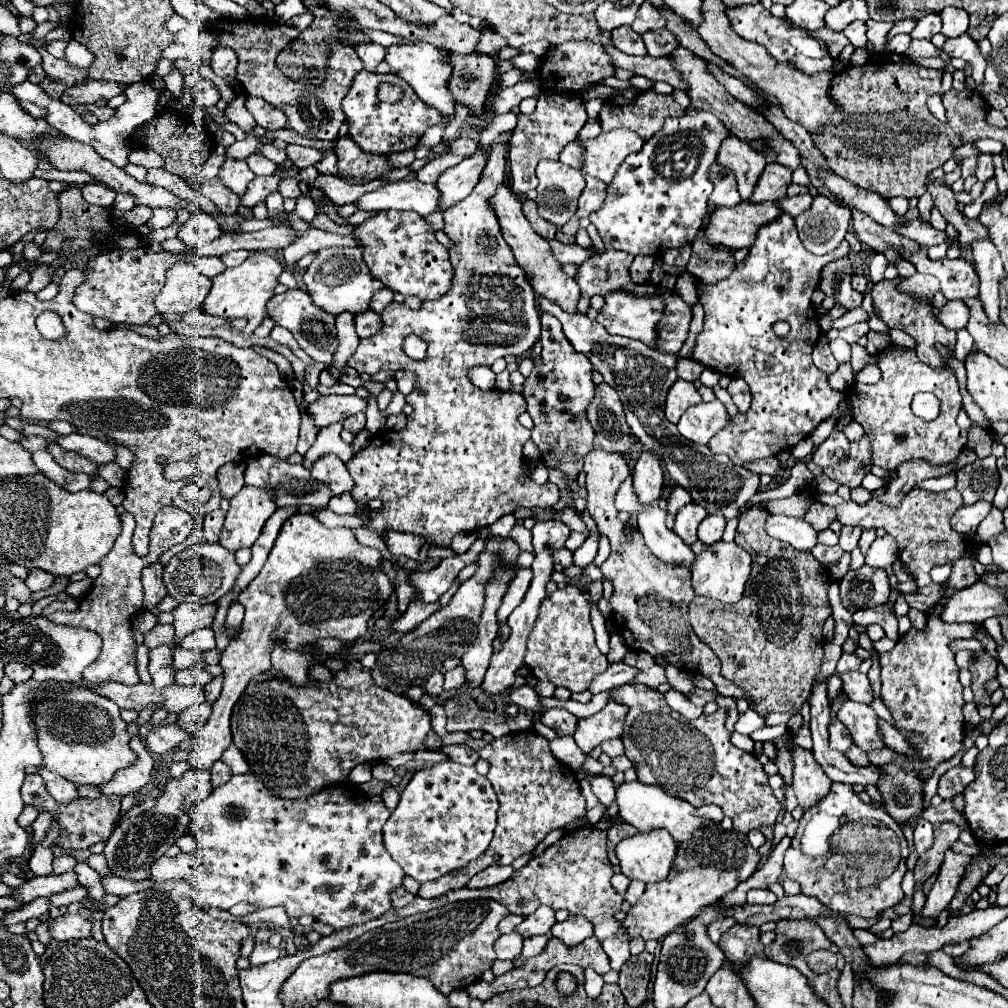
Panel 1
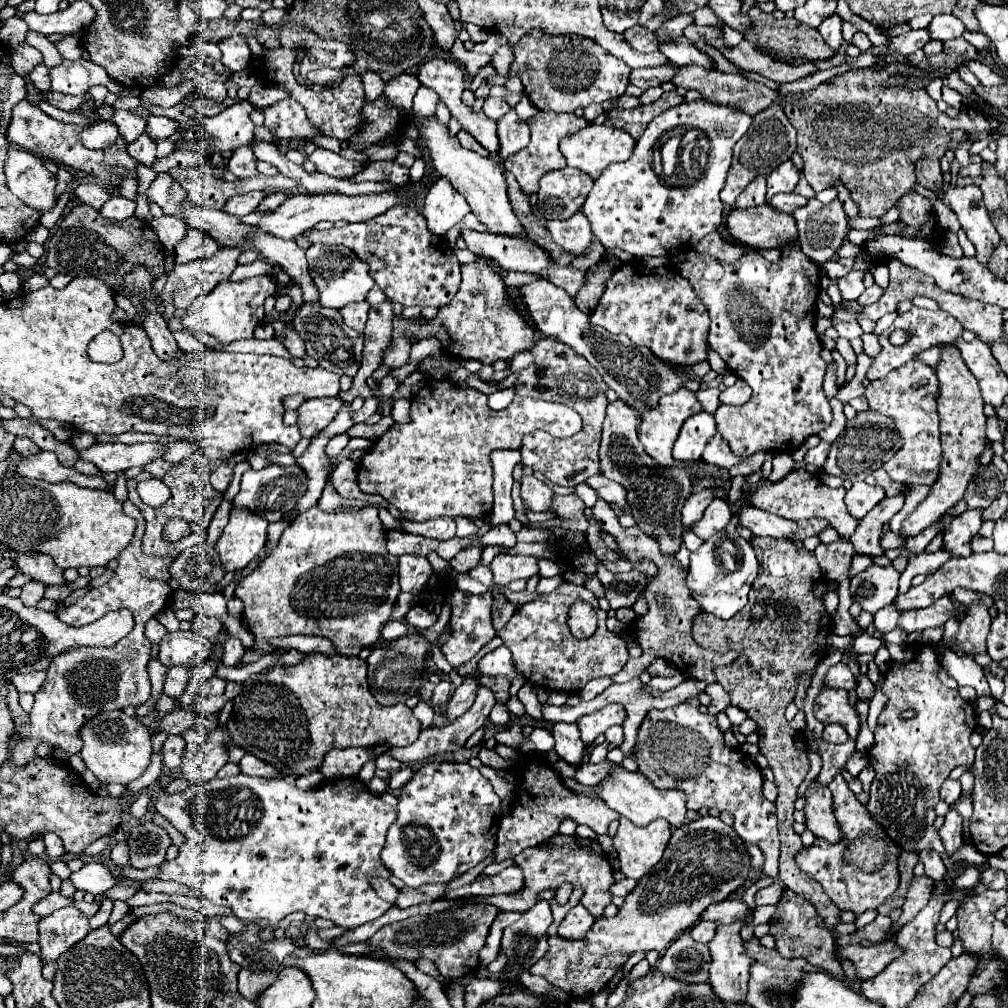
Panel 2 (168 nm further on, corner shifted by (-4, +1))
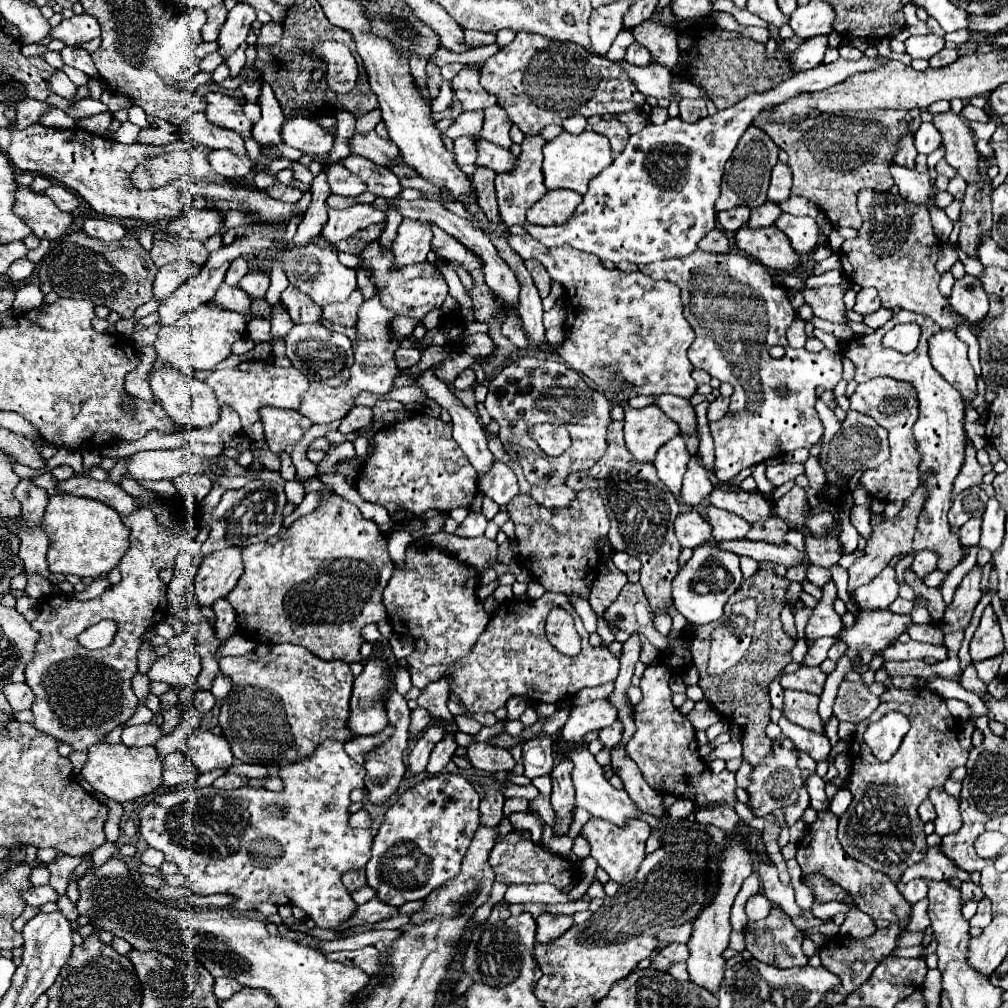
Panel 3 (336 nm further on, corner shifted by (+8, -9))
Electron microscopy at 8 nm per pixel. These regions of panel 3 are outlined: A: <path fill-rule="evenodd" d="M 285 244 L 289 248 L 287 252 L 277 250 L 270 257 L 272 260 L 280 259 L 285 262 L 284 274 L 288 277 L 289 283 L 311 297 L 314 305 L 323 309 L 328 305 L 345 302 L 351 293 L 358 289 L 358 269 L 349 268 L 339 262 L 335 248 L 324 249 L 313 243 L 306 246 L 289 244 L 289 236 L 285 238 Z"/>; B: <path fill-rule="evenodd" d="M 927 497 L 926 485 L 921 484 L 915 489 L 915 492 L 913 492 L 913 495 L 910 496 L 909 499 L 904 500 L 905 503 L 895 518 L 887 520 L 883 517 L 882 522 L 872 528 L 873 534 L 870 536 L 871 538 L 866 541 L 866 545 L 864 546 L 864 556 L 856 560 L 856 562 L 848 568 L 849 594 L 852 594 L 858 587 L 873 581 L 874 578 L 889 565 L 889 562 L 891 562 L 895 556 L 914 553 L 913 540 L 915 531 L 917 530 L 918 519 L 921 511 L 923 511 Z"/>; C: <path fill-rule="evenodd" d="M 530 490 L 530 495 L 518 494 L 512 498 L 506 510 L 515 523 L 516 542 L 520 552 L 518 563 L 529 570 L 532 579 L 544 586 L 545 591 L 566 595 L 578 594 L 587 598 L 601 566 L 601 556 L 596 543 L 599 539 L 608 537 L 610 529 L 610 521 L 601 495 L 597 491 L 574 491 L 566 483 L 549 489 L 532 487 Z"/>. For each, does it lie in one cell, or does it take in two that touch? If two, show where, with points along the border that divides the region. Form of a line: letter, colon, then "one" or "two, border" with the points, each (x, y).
A: one
B: one
C: two, border (579, 491), (571, 503), (563, 507), (546, 507), (529, 495)

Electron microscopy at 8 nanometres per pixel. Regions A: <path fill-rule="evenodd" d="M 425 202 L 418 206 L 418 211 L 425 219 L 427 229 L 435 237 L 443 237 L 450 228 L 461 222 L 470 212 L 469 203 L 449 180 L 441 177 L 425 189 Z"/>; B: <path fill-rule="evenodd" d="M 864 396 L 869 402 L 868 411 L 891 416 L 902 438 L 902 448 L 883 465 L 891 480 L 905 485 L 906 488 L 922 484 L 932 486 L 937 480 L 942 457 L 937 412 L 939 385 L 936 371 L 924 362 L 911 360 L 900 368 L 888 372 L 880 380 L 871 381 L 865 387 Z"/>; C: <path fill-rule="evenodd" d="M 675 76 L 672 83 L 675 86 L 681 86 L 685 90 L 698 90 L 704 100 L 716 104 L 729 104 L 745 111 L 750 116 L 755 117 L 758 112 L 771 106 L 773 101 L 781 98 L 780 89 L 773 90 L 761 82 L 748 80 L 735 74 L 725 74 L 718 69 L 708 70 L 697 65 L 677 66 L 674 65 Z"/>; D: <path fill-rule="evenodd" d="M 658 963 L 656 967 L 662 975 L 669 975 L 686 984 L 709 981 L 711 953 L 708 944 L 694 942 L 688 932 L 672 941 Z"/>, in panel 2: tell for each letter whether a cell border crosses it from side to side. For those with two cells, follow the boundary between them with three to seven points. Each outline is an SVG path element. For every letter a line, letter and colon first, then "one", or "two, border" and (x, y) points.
A: one
B: one
C: one
D: one

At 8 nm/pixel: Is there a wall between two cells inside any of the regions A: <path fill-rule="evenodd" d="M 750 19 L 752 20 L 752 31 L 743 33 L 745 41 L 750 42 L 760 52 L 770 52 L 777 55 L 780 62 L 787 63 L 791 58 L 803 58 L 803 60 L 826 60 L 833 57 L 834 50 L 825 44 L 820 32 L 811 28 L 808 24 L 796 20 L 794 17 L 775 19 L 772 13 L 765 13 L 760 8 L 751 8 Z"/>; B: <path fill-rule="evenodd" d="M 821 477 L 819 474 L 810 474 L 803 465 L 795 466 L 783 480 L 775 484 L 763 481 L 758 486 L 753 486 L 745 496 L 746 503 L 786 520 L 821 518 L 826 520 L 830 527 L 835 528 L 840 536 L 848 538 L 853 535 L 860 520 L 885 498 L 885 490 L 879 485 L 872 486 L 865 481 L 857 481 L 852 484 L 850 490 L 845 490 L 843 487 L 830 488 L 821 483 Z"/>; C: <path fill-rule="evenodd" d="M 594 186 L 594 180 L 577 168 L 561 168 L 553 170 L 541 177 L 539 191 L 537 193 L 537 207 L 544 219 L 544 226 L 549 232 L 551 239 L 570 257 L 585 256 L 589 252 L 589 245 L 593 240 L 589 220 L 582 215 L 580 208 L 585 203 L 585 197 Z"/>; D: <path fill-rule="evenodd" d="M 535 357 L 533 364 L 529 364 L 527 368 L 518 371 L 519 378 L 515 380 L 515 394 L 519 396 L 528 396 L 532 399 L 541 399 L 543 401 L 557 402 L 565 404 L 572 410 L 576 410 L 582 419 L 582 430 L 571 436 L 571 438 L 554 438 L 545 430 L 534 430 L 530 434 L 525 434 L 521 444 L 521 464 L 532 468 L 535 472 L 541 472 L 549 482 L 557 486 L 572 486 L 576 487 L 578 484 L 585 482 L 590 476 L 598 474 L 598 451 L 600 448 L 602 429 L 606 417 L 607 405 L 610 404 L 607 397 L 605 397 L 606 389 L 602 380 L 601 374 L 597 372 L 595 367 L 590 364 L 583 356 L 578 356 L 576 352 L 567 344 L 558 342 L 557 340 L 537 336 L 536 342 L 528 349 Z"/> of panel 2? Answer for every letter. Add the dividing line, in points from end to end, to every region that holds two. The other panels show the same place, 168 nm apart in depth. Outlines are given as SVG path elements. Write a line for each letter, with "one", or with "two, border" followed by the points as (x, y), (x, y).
A: one
B: two, border (846, 490), (843, 495), (844, 505), (859, 521)
C: two, border (579, 211), (577, 210), (567, 219), (553, 218), (544, 220)
D: one

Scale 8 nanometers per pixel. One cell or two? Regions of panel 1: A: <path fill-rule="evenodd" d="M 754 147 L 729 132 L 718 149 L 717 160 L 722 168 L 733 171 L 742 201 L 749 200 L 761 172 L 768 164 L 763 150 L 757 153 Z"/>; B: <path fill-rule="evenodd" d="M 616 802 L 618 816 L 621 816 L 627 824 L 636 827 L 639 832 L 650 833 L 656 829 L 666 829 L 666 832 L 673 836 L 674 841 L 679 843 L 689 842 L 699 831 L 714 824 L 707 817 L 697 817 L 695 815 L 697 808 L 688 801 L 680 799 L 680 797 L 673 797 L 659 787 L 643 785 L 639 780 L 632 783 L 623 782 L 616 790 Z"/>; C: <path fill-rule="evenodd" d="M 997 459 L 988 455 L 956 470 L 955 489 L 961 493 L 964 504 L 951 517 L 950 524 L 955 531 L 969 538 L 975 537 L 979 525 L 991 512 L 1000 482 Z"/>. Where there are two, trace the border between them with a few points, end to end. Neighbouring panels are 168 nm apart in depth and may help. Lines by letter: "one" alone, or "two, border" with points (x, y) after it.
A: one
B: one
C: two, border (991, 502), (981, 499), (970, 504), (964, 504)

